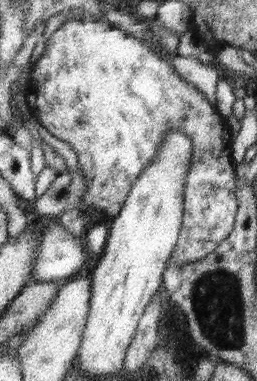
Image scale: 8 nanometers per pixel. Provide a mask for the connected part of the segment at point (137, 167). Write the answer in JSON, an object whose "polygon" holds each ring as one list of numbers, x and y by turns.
{"polygon":[[70,18,66,24,62,24,60,28,53,31,50,40,46,41,41,58,35,63,34,68,31,72,31,78,27,82,27,86,24,90,26,94,28,105,30,105,30,112,38,122,43,125,50,134,58,138,60,141,64,141,70,145,71,149,78,156,78,165,82,166,84,174,86,174,86,184,88,189,86,193,82,195,82,203,80,203,80,212,88,210,88,208,96,208,97,211,104,212,108,216,116,217,120,214,123,209,125,202,127,201,128,195,132,191,134,182,139,180,142,176,143,170,146,170,152,160,155,160,158,153,161,152,161,147,167,142,166,134,174,128,178,132,184,132,190,136,193,143,192,153,192,167,190,167,190,173,188,173,188,182,184,187,184,220,183,229,180,233,179,244,175,248,175,252,172,253,171,262,176,264,192,264,206,258,208,255,215,255,216,250,220,248,222,242,226,240,235,229,236,214,238,214,238,208,240,203,238,197,236,197,236,160,232,159,232,133,230,133,230,127,228,127,227,118,222,116,218,112,216,103,210,102,210,99,196,88,196,86,190,85,184,77,176,73,174,65,164,59,164,56,155,50,152,45,146,44,143,40,130,36,126,31,121,28,114,27,107,20,92,20,91,18]]}

